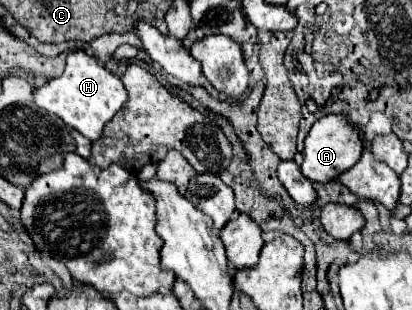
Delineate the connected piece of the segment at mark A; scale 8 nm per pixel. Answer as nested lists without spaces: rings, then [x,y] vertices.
[[[326,115],[318,119],[304,139],[304,161],[300,165],[302,175],[316,183],[328,183],[336,179],[342,171],[350,169],[362,155],[364,145],[358,135],[360,133],[356,131],[356,127],[352,127],[344,115]]]

